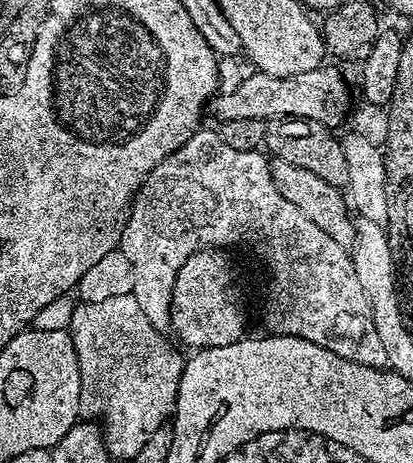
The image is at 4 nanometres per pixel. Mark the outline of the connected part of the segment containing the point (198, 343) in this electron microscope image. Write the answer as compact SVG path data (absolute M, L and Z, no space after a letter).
M221 248L197 250L179 268L173 289L171 326L177 329L177 338L194 351L235 344L246 337L245 302L233 275L233 262Z

